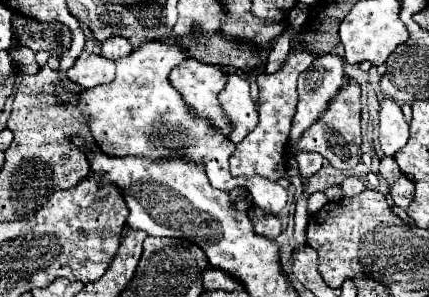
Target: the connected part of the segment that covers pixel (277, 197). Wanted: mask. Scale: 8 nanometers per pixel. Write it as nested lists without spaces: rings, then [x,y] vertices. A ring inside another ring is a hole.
[[[147,42],[143,46],[139,46],[137,50],[131,52],[131,56],[125,56],[123,60],[117,60],[117,76],[111,84],[107,86],[97,86],[91,88],[87,92],[81,94],[81,102],[85,102],[85,114],[87,114],[87,124],[91,128],[91,134],[97,142],[97,146],[107,152],[109,156],[171,156],[175,152],[183,152],[185,156],[191,156],[191,160],[203,160],[209,182],[213,188],[219,190],[227,190],[231,192],[233,188],[241,186],[247,188],[253,196],[253,202],[259,204],[259,208],[263,208],[265,212],[277,214],[285,204],[287,204],[287,190],[281,188],[277,182],[271,182],[263,176],[231,176],[229,172],[229,156],[235,150],[235,144],[231,140],[223,140],[223,136],[219,136],[217,132],[211,132],[211,128],[207,128],[207,122],[201,122],[195,112],[187,112],[187,106],[183,104],[183,98],[179,96],[179,92],[175,92],[175,88],[171,88],[169,84],[169,72],[181,62],[185,60],[185,52],[169,42]]]

